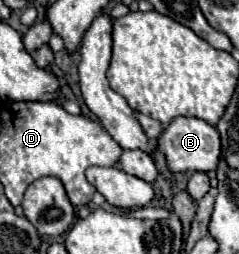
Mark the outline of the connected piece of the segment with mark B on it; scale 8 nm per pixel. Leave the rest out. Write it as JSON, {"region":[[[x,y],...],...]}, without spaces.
{"region":[[[178,116],[170,126],[164,128],[158,148],[164,154],[172,172],[210,172],[218,166],[220,160],[220,134],[218,130],[194,116]]]}

